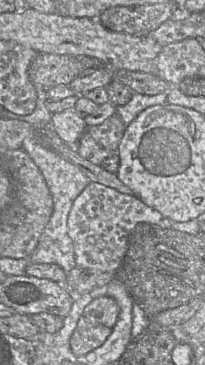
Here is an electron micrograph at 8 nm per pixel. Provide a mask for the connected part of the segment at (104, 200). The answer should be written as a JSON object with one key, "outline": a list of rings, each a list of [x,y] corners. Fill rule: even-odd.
{"outline":[[[91,182],[75,199],[68,215],[68,234],[74,245],[76,267],[115,273],[128,249],[129,234],[140,222],[170,228],[171,220],[147,206],[134,194],[123,194]]]}

